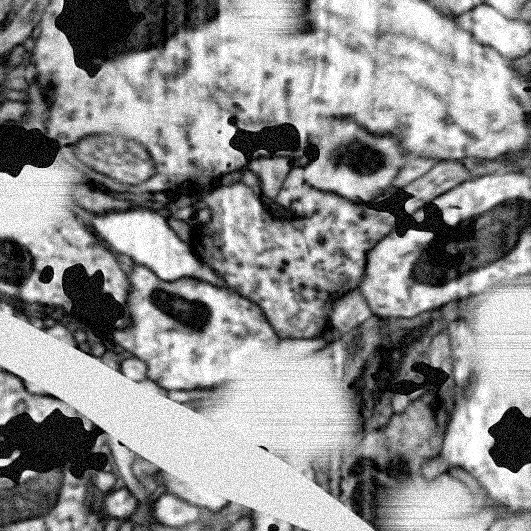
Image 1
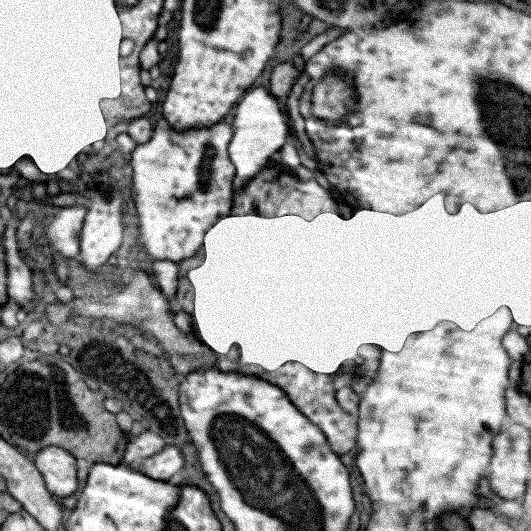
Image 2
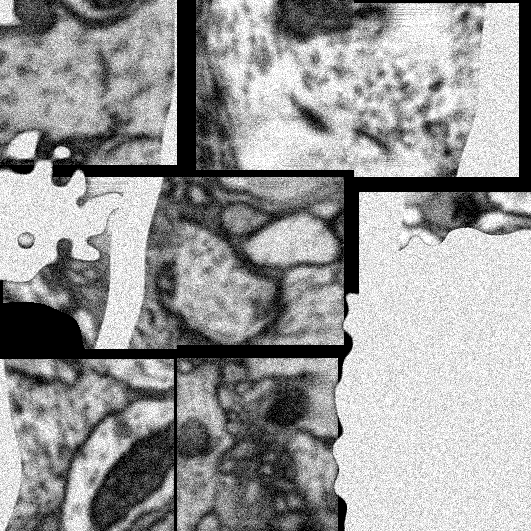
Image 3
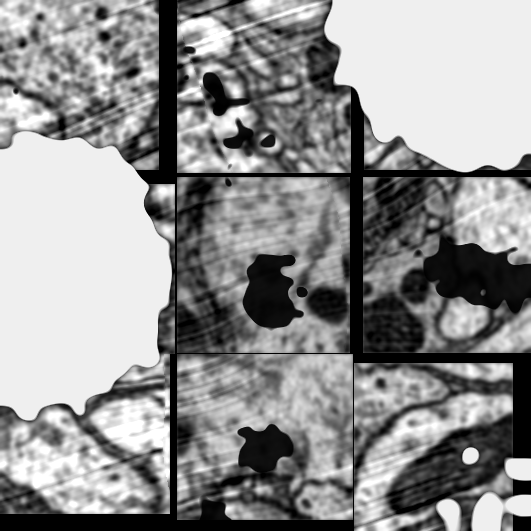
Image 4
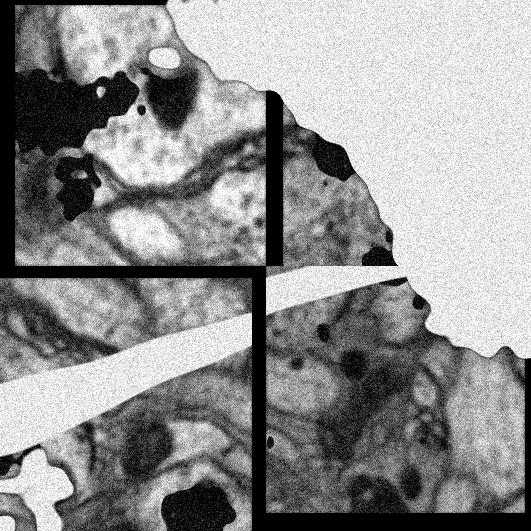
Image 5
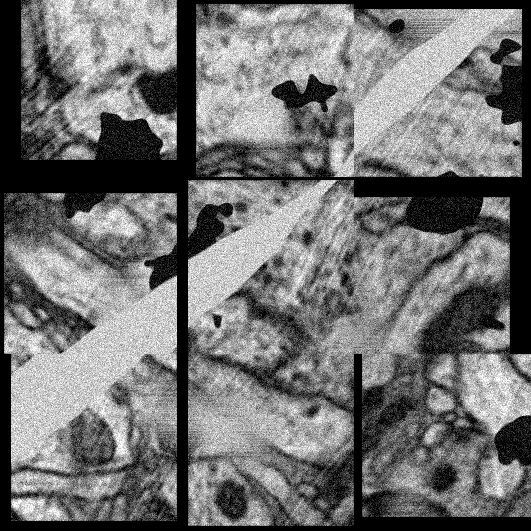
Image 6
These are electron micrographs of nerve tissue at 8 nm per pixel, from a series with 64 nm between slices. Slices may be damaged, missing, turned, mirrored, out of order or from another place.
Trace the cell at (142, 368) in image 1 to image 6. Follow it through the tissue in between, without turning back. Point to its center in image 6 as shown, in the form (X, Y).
(143, 370)

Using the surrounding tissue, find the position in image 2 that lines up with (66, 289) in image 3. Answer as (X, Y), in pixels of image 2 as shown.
(47, 278)

